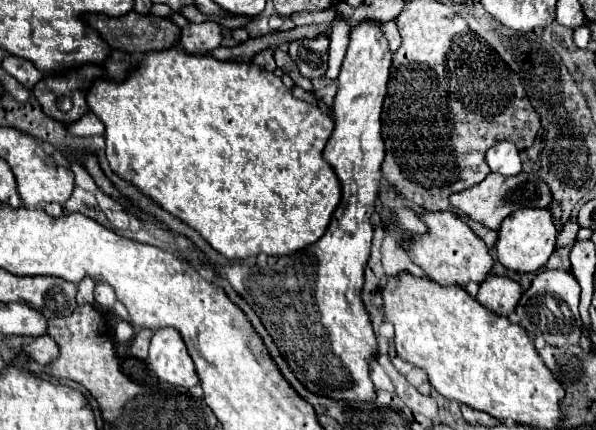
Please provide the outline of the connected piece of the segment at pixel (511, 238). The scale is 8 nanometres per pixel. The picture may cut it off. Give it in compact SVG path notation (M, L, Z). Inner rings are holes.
M518 209L516 213L508 215L506 221L502 221L500 233L498 233L498 243L496 243L496 253L498 253L498 261L512 269L512 271L520 271L520 273L534 273L540 271L550 253L554 251L556 245L556 227L552 221L550 211L546 209Z

